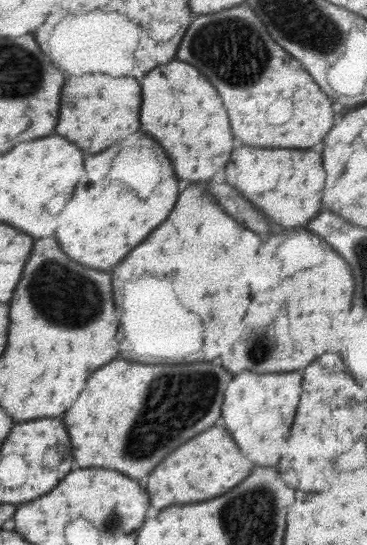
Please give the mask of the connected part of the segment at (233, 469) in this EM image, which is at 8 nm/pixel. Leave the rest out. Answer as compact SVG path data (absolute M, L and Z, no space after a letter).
M221 425L189 439L185 445L181 445L181 449L173 451L173 455L167 457L151 473L147 489L157 509L165 509L175 503L197 503L229 493L229 489L241 483L251 469L253 463L241 455L237 445L229 437L229 431Z

